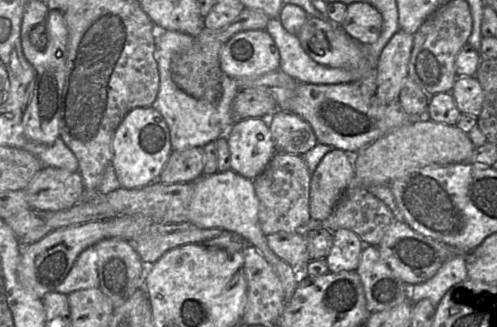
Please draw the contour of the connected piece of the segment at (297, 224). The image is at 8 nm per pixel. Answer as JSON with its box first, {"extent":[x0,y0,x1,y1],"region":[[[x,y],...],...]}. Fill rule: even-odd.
{"extent":[253,154,311,236],"region":[[[275,154],[265,170],[253,180],[259,201],[259,224],[265,236],[278,232],[301,232],[308,224],[311,178],[301,155]]]}

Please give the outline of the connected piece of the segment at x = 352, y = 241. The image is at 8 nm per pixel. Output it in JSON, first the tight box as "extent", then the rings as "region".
{"extent":[327,229,364,272],"region":[[[339,229],[333,232],[333,244],[327,257],[328,272],[355,271],[364,248],[363,242],[352,231]]]}

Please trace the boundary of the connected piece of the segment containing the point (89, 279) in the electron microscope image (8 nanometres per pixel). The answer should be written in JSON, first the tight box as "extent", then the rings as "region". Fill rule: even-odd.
{"extent":[54,246,99,295],"region":[[[89,246],[79,254],[66,277],[54,291],[68,295],[87,288],[99,288],[95,246]]]}

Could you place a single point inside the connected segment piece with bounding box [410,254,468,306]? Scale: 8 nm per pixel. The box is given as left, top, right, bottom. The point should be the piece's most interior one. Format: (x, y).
(454, 271)

